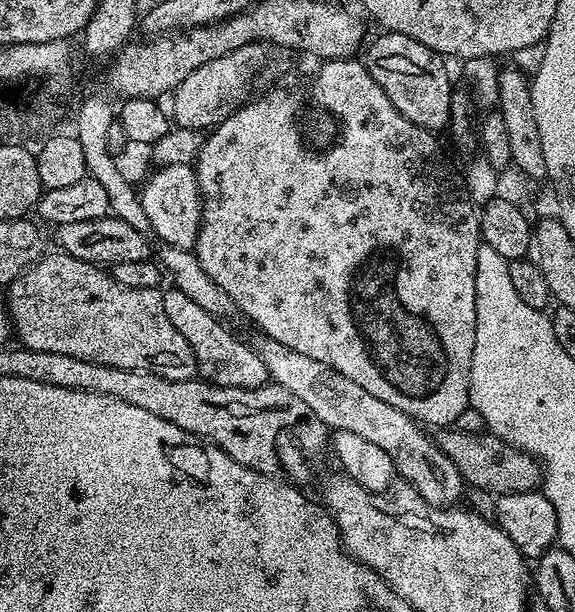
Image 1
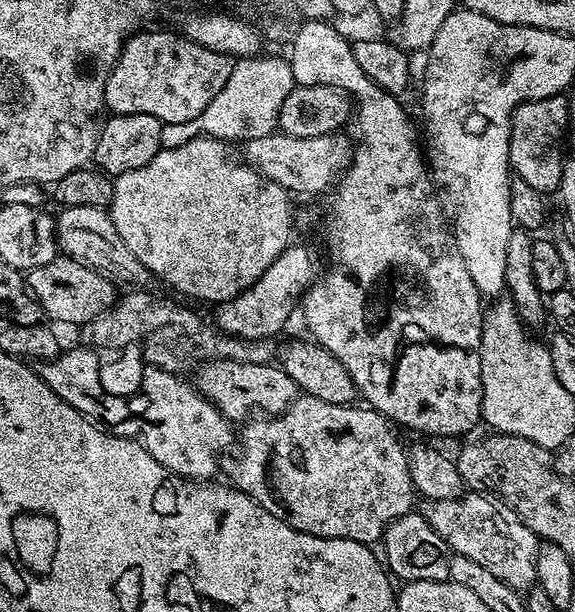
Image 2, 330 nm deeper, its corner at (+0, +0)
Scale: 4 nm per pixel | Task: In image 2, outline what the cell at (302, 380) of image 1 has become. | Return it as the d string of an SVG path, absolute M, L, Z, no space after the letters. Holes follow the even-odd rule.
M468 490L451 502L426 504L422 508L424 519L434 526L455 555L470 558L470 562L478 562L478 566L486 566L494 578L502 578L502 582L514 589L525 590L536 584L538 537L525 524L517 522L511 511L501 507L491 495L480 490Z

